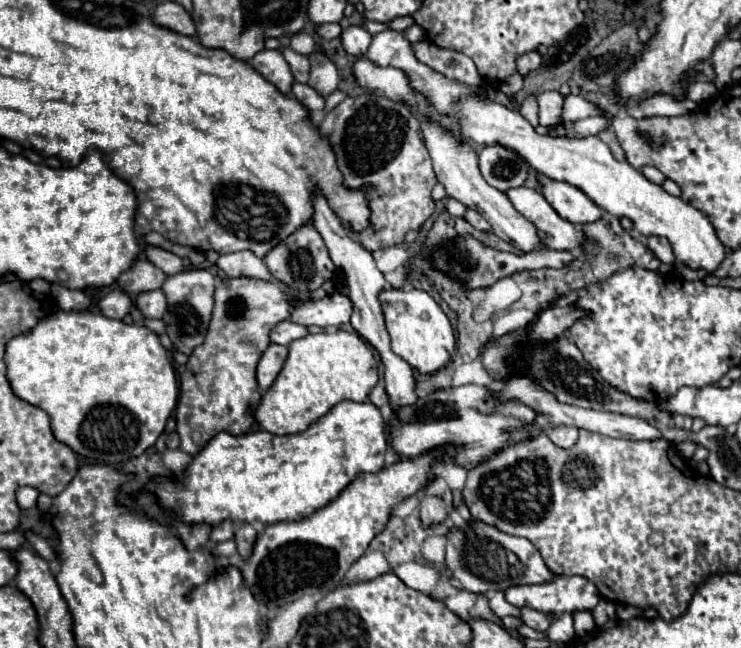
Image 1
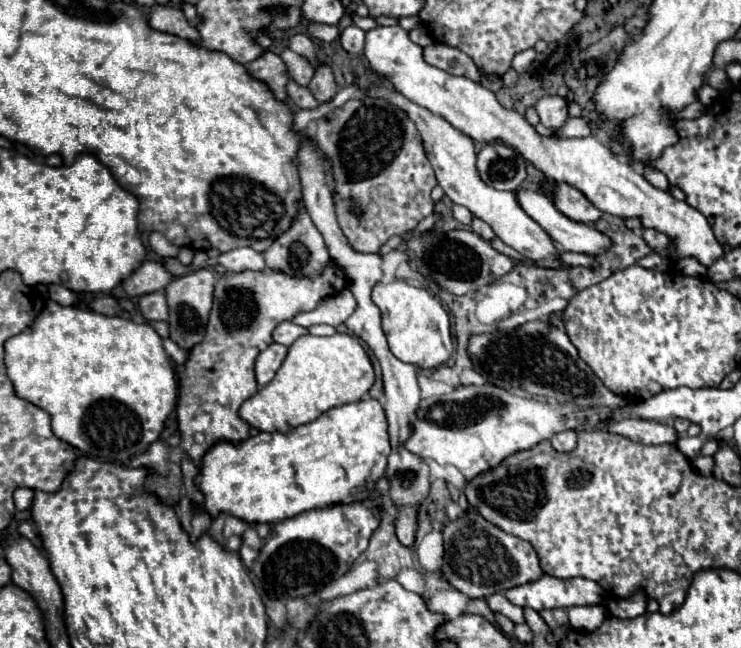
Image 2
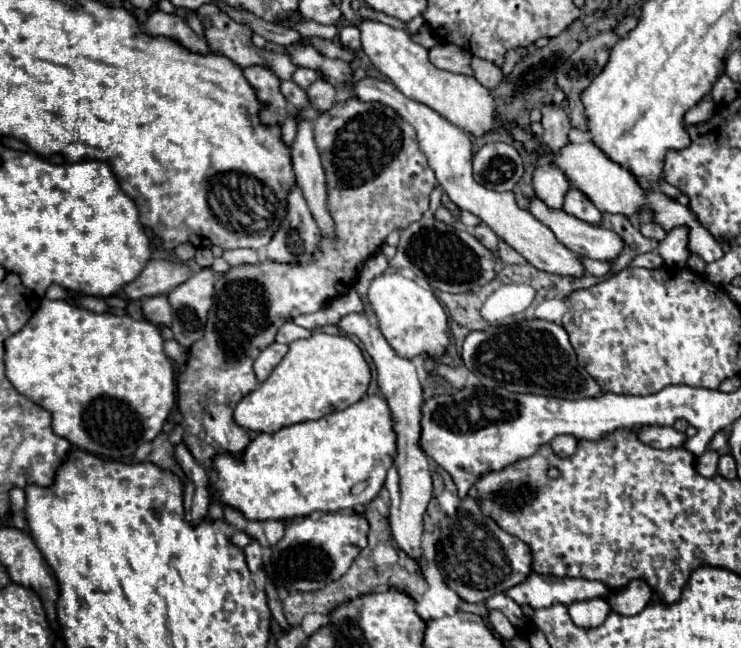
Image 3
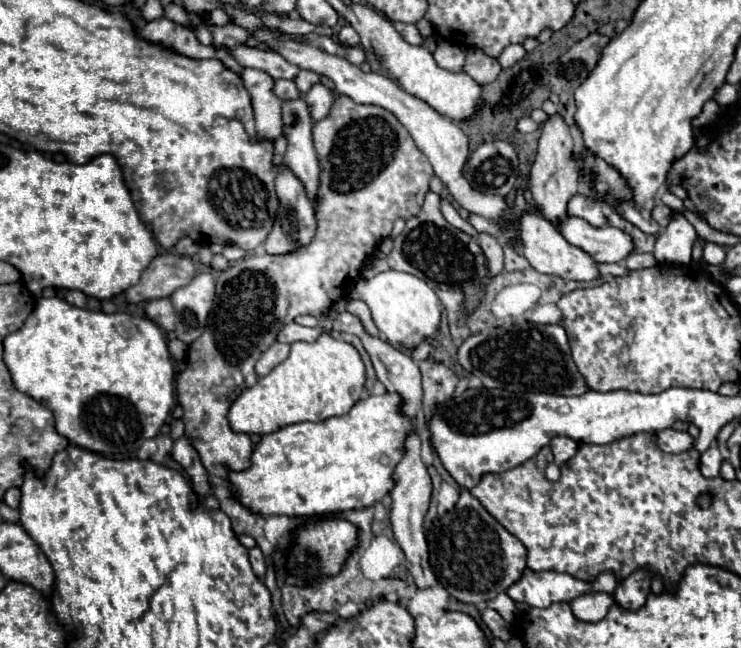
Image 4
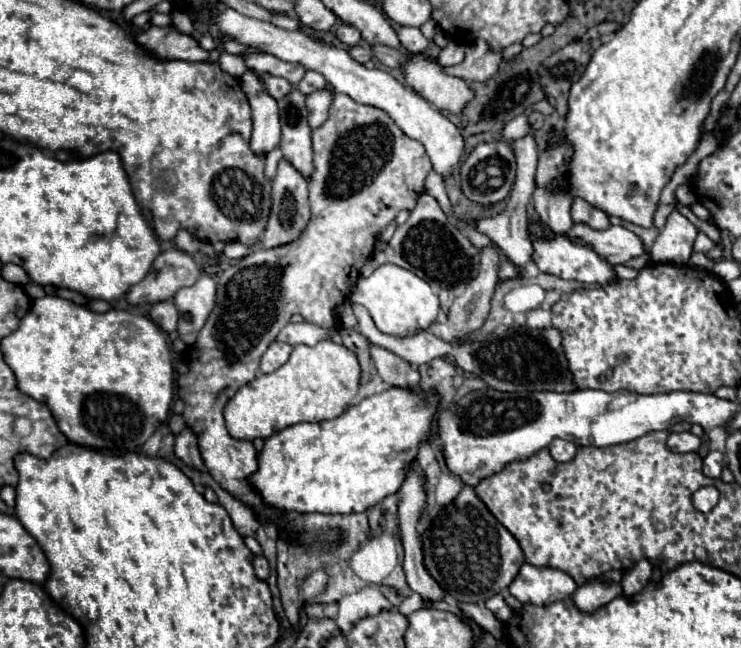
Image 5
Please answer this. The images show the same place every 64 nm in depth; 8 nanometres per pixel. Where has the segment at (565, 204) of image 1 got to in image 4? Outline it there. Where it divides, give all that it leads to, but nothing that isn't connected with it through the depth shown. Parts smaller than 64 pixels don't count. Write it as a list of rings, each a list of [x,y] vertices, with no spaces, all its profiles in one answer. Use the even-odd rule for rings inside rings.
[[[576,194],[570,202],[568,202],[568,214],[570,216],[578,216],[586,222],[590,222],[596,228],[604,228],[606,216],[602,210],[602,204],[598,200],[594,200],[592,196],[584,196],[584,194]]]

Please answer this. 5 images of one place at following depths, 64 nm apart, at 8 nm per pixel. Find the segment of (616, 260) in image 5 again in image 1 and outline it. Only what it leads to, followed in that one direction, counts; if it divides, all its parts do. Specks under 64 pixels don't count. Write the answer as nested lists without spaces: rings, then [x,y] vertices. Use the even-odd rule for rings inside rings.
[[[512,188],[506,192],[514,208],[536,224],[542,242],[552,250],[580,250],[586,244],[586,234],[572,222],[558,216],[546,198],[530,188]]]

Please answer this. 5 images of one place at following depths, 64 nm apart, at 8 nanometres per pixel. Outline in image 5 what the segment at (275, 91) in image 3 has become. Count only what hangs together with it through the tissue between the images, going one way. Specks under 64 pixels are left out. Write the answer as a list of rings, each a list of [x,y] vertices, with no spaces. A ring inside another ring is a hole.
[[[248,70],[242,78],[242,90],[252,108],[252,138],[250,150],[254,154],[268,154],[280,142],[280,120],[278,120],[278,104],[272,96],[266,94],[256,72]]]

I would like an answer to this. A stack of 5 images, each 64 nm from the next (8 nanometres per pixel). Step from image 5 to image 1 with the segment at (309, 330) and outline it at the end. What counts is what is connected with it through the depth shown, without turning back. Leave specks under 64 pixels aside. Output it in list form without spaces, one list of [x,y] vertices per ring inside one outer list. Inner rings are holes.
[[[284,320],[284,322],[280,322],[278,326],[274,326],[274,330],[270,332],[270,340],[272,340],[274,344],[288,346],[290,342],[294,342],[294,340],[306,336],[306,334],[308,334],[308,330],[306,330],[304,326],[294,324],[294,322],[290,322],[290,320]]]

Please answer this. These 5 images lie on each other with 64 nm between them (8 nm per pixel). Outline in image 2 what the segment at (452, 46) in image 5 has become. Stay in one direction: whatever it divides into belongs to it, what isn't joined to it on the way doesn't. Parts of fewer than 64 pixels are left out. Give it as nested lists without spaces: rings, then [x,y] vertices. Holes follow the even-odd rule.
[[[432,44],[428,48],[424,48],[424,60],[448,74],[454,76],[466,76],[474,82],[480,80],[480,72],[476,68],[476,64],[472,62],[472,58],[468,54],[464,54],[458,48],[452,48],[448,44]]]

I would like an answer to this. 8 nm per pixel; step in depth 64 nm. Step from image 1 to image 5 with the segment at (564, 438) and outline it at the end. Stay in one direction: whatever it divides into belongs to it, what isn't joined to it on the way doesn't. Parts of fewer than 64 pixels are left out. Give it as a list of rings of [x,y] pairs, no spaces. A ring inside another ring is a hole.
[[[556,438],[556,440],[548,446],[548,450],[550,450],[550,454],[552,454],[552,458],[554,458],[556,462],[568,462],[568,460],[572,460],[574,454],[576,454],[576,446],[574,446],[572,442],[564,442],[562,438]]]

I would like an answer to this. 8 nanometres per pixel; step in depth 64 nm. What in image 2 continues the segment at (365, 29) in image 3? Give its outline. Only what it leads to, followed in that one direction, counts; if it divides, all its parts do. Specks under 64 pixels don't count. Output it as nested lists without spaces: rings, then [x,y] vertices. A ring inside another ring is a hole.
[[[376,26],[366,32],[364,56],[370,66],[384,74],[394,88],[404,94],[408,100],[428,108],[430,112],[446,118],[456,130],[468,134],[476,142],[504,140],[504,144],[516,148],[528,162],[540,168],[548,178],[566,182],[578,188],[600,212],[620,216],[620,218],[640,218],[644,228],[654,228],[664,232],[674,240],[678,258],[694,256],[704,266],[710,266],[714,260],[724,255],[723,246],[714,238],[712,228],[706,218],[686,202],[676,200],[672,194],[654,188],[636,168],[626,160],[616,158],[610,148],[600,142],[596,136],[588,138],[546,138],[540,136],[524,116],[514,110],[506,110],[498,104],[494,92],[482,84],[464,78],[452,76],[440,68],[434,68],[424,62],[422,48],[408,38],[408,32],[400,26]]]

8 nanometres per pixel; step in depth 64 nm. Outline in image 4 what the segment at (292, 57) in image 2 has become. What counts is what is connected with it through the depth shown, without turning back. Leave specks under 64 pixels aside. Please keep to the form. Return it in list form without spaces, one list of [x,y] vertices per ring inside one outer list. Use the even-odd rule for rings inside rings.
[[[300,70],[298,78],[296,78],[294,82],[296,82],[298,90],[300,90],[302,94],[306,94],[314,84],[318,84],[318,82],[320,82],[320,76],[318,76],[316,72],[310,72],[310,70]]]

